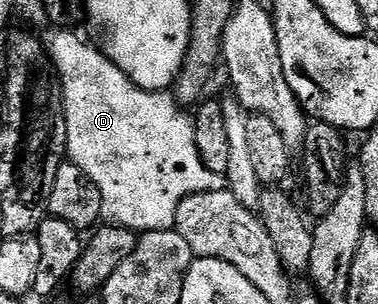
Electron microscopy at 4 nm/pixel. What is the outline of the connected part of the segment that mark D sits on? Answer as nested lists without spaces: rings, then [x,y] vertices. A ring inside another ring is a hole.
[[[55,27],[52,32],[54,33],[50,37],[45,37],[44,47],[50,57],[50,63],[54,65],[54,71],[58,74],[58,83],[62,86],[61,110],[64,121],[64,152],[70,155],[67,156],[69,163],[80,166],[80,170],[84,170],[84,174],[88,174],[88,178],[92,178],[92,182],[96,182],[96,190],[100,190],[100,198],[102,199],[102,214],[109,223],[131,228],[139,234],[143,232],[168,232],[174,228],[176,210],[180,206],[180,202],[184,202],[184,198],[201,192],[227,191],[225,175],[213,173],[201,160],[200,150],[197,149],[196,144],[196,134],[194,133],[194,121],[189,115],[186,117],[182,113],[185,111],[169,91],[149,92],[143,88],[137,88],[128,78],[128,74],[124,74],[124,70],[120,70],[120,66],[113,64],[93,43],[87,42],[85,44],[77,36],[77,31],[67,30],[65,27]]]

